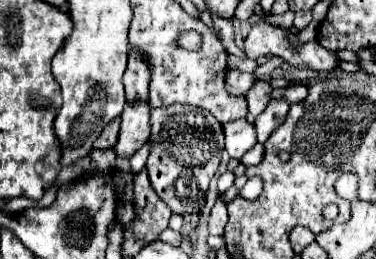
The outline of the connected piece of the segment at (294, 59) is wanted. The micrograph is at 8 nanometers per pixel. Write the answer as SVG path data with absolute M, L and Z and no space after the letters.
M264 19L250 29L244 39L244 53L250 59L258 59L264 55L276 55L286 59L292 67L298 69L314 69L314 71L332 71L336 69L338 57L320 47L316 39L308 43L300 43L296 35L290 35L288 29L272 27Z

